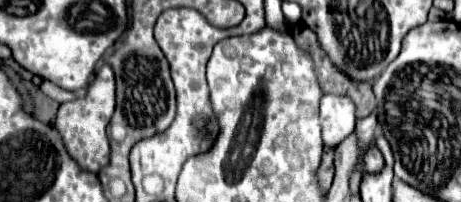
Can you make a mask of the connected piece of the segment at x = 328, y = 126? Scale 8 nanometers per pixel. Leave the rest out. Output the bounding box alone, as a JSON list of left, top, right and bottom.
[320,95,354,147]

